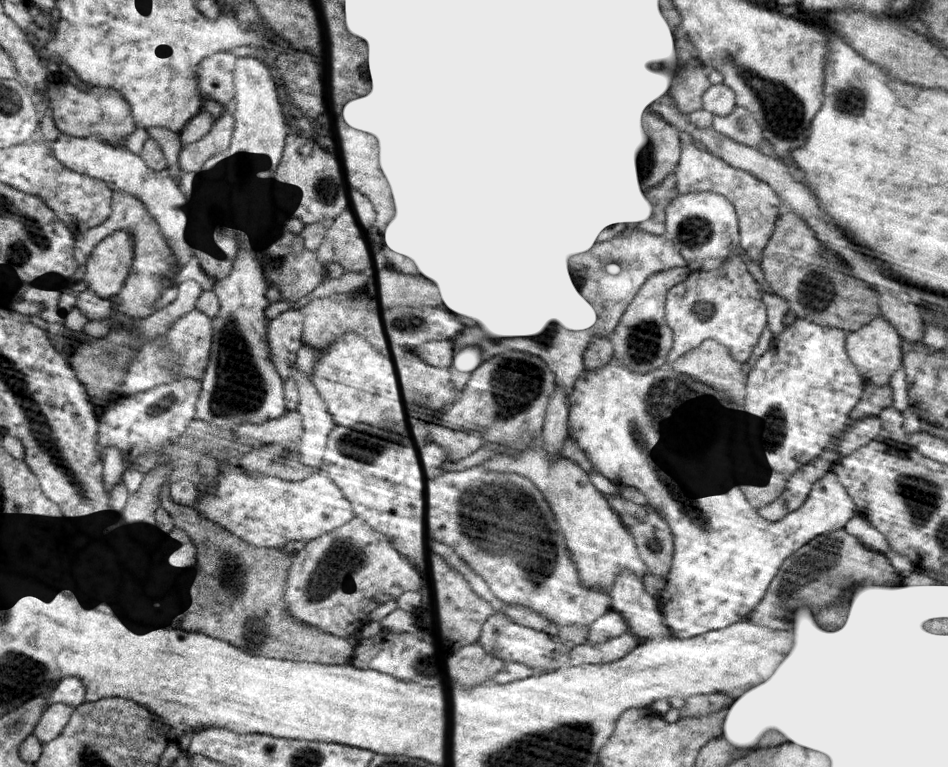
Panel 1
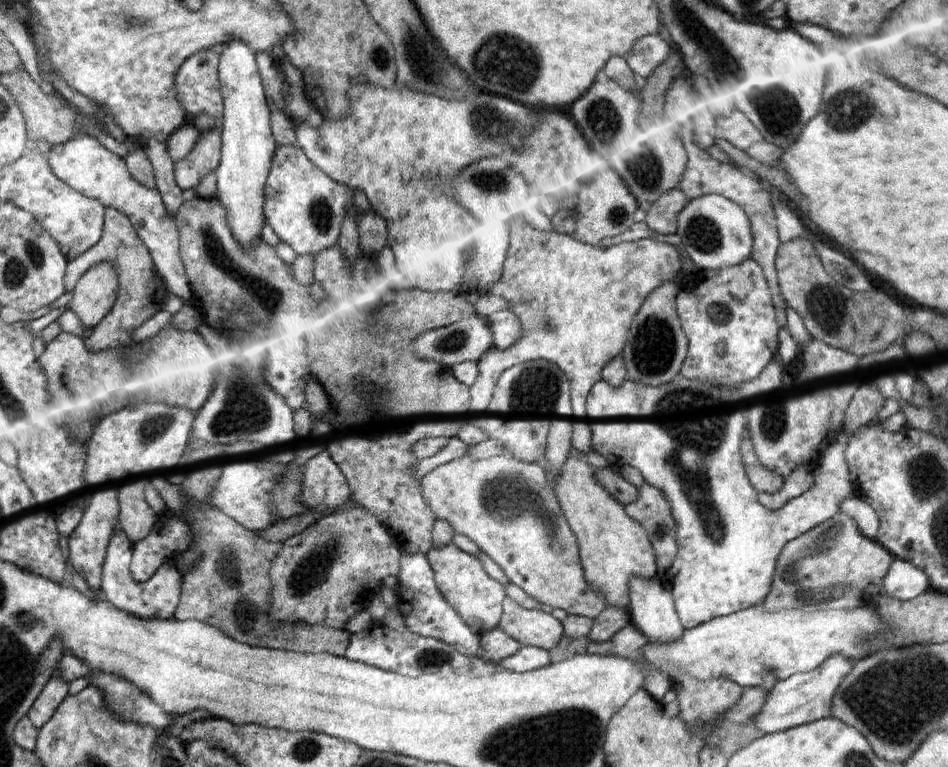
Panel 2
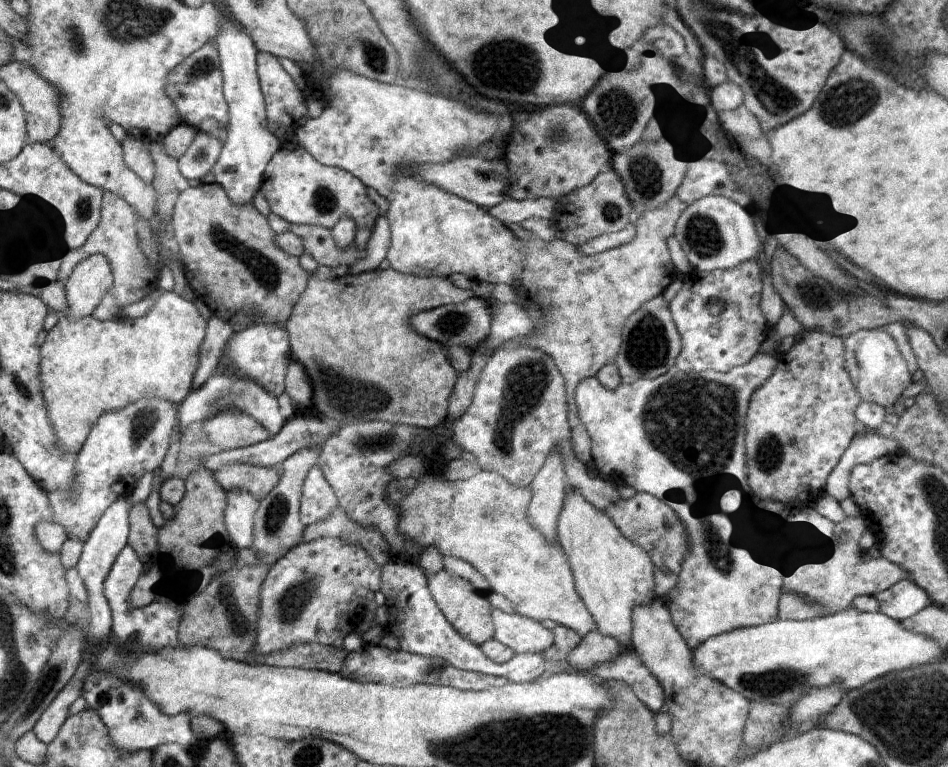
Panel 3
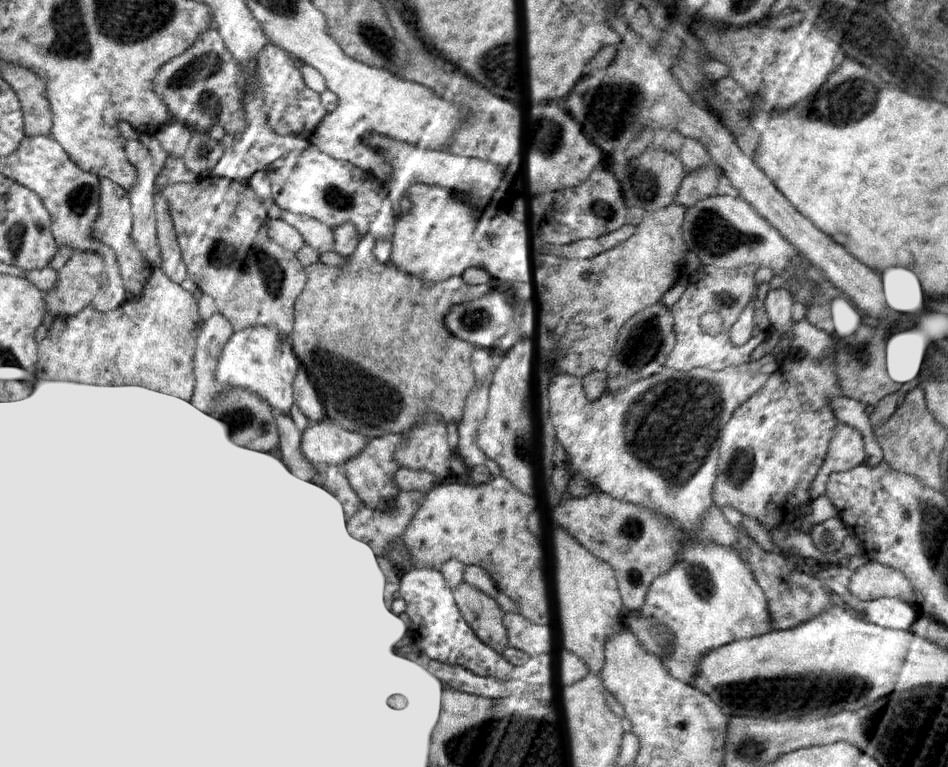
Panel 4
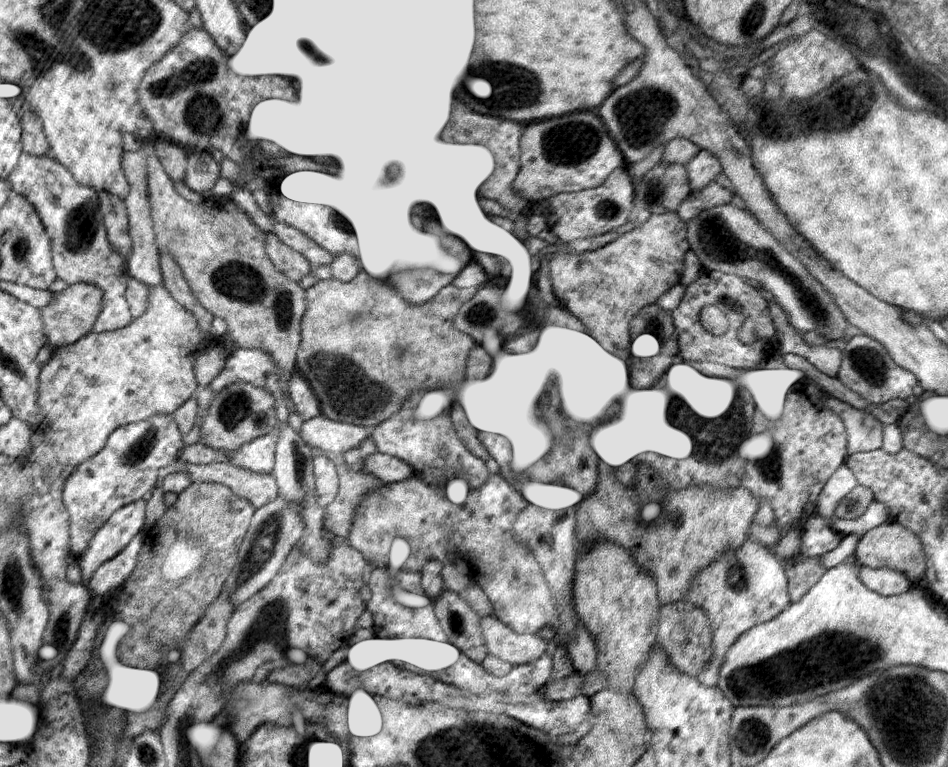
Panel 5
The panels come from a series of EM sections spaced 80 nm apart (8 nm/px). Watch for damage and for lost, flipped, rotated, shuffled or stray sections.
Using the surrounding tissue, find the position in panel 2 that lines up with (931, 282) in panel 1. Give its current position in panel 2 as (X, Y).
(943, 296)

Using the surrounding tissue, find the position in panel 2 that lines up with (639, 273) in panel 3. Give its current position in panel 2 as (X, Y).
(644, 273)

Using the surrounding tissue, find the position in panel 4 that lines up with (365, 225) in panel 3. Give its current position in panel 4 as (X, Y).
(372, 218)

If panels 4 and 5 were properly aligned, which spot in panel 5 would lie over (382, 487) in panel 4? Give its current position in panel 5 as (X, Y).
(367, 472)

